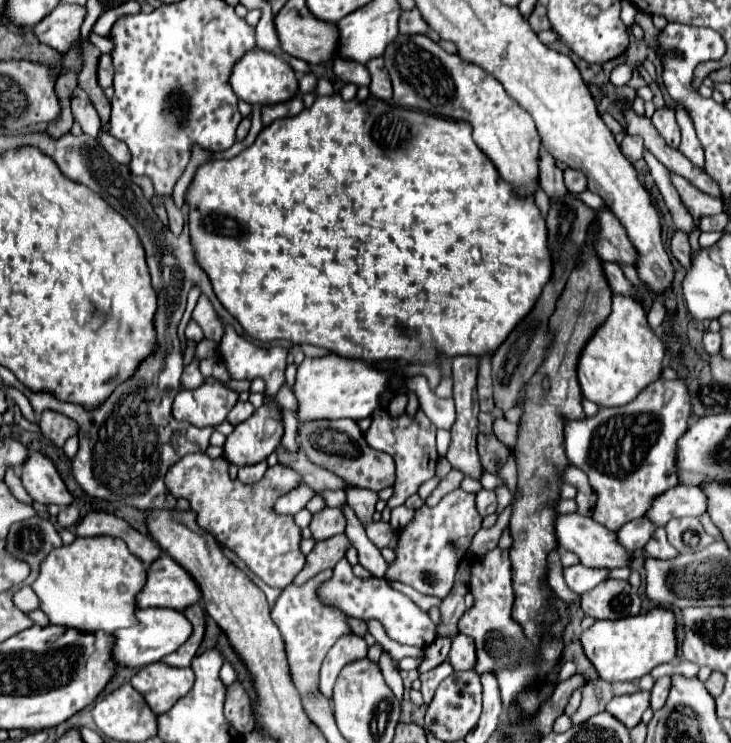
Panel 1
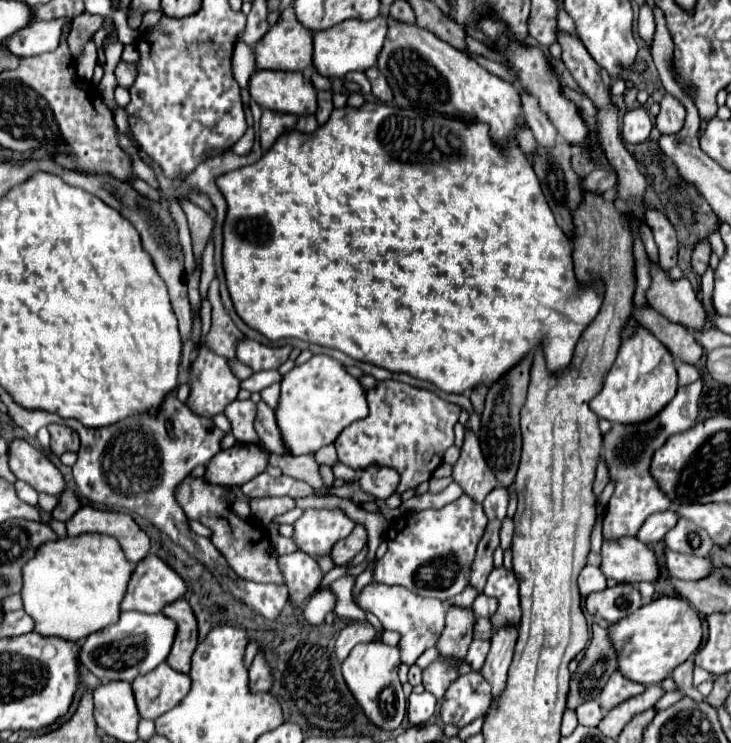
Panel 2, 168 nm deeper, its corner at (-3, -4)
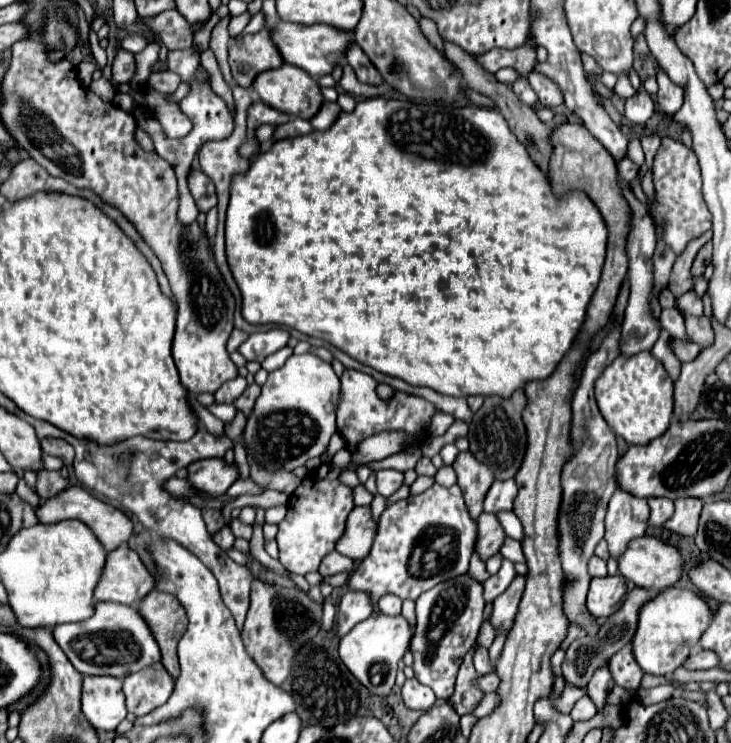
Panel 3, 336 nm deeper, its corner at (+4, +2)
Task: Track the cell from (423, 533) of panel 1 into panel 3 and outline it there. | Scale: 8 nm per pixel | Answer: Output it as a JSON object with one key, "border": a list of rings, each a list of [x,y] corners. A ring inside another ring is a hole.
{"border":[[[433,483],[427,491],[419,495],[409,495],[407,499],[399,499],[381,513],[379,531],[373,543],[373,549],[369,557],[365,557],[361,565],[351,573],[349,589],[369,591],[373,595],[375,611],[377,611],[377,601],[383,593],[393,593],[393,595],[399,595],[401,599],[417,599],[421,593],[425,593],[425,589],[431,589],[433,585],[447,581],[449,577],[467,573],[475,539],[477,539],[477,525],[471,521],[465,509],[463,493],[459,485],[453,485],[447,489],[439,483]]]}

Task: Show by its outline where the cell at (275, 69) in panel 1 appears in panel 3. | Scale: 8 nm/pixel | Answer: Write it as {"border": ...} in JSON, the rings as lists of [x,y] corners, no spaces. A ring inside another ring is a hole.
{"border":[[[289,63],[269,69],[269,73],[261,73],[261,77],[255,79],[253,89],[259,93],[261,101],[273,105],[273,109],[307,121],[323,105],[321,87],[317,81],[303,69]]]}

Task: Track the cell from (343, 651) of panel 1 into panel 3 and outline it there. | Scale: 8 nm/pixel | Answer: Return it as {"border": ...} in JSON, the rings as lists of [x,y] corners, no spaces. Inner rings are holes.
{"border":[[[347,591],[341,597],[335,621],[335,633],[341,637],[349,633],[359,621],[365,621],[373,613],[373,601],[367,591]]]}

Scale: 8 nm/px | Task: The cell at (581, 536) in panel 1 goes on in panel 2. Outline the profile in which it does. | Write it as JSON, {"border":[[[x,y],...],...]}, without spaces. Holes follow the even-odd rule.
{"border":[[[620,537],[602,541],[600,571],[616,581],[640,583],[658,577],[654,551],[640,543],[636,537]]]}

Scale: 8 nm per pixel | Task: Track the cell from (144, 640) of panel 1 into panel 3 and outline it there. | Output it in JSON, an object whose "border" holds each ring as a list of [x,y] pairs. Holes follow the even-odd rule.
{"border":[[[97,603],[95,613],[79,623],[65,623],[53,627],[53,637],[73,667],[83,675],[111,675],[123,679],[129,673],[141,671],[161,661],[161,651],[145,619],[135,607],[117,603]]]}

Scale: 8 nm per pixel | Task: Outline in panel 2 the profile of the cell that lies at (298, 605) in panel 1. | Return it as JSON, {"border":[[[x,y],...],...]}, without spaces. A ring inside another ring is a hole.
{"border":[[[296,551],[280,557],[280,569],[284,571],[292,609],[302,609],[304,601],[320,587],[324,577],[320,565],[310,555]]]}

